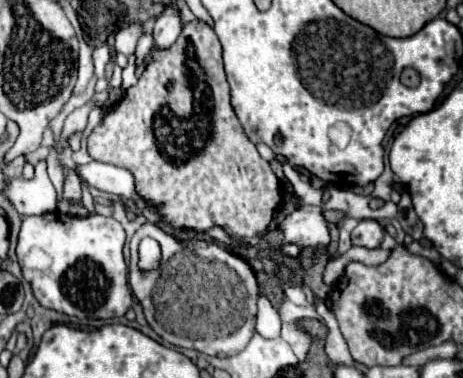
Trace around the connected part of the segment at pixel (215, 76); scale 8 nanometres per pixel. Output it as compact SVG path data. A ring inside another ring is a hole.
M202 19L186 23L172 47L152 47L150 61L138 83L124 91L120 103L92 131L88 153L96 161L128 169L136 179L138 193L150 203L160 205L160 215L176 229L206 231L216 225L238 237L262 237L282 201L278 177L270 169L270 163L260 157L256 145L244 135L234 115L222 65L222 47L214 29Z

